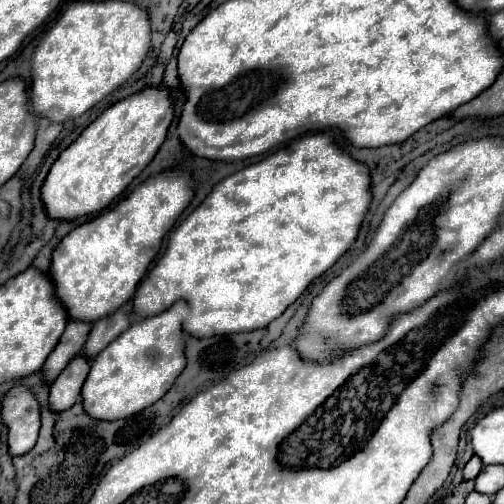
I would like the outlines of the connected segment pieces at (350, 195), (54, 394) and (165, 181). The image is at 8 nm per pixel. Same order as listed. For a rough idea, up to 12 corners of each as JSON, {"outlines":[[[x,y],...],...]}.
{"outlines":[[[329,132],[223,178],[133,316],[265,328],[349,250],[369,166]],[[83,352],[51,384],[49,402],[63,412],[79,400],[89,374]],[[165,170],[73,228],[51,276],[69,318],[127,304],[195,196]]]}

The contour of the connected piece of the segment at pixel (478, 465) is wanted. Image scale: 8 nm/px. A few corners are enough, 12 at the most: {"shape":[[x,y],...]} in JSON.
{"shape":[[473,458],[463,468],[463,478],[473,480],[483,468],[481,458]]}

